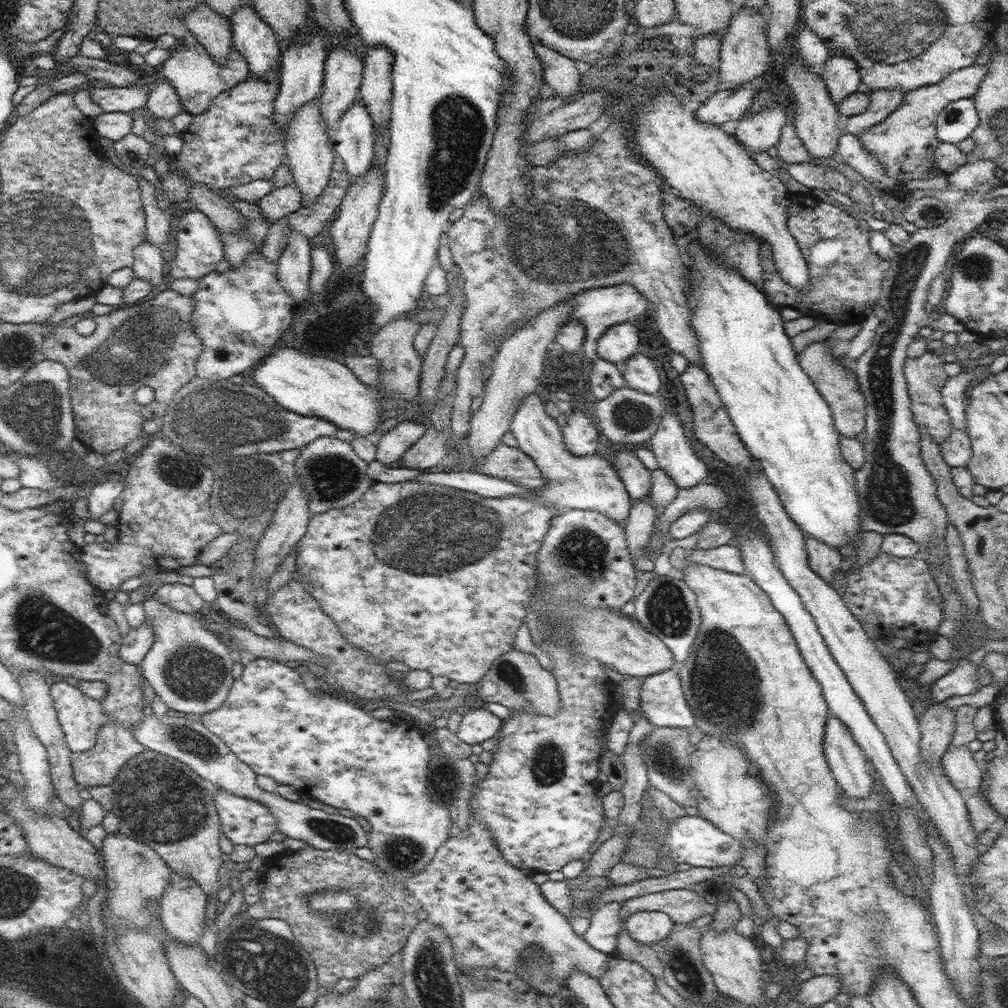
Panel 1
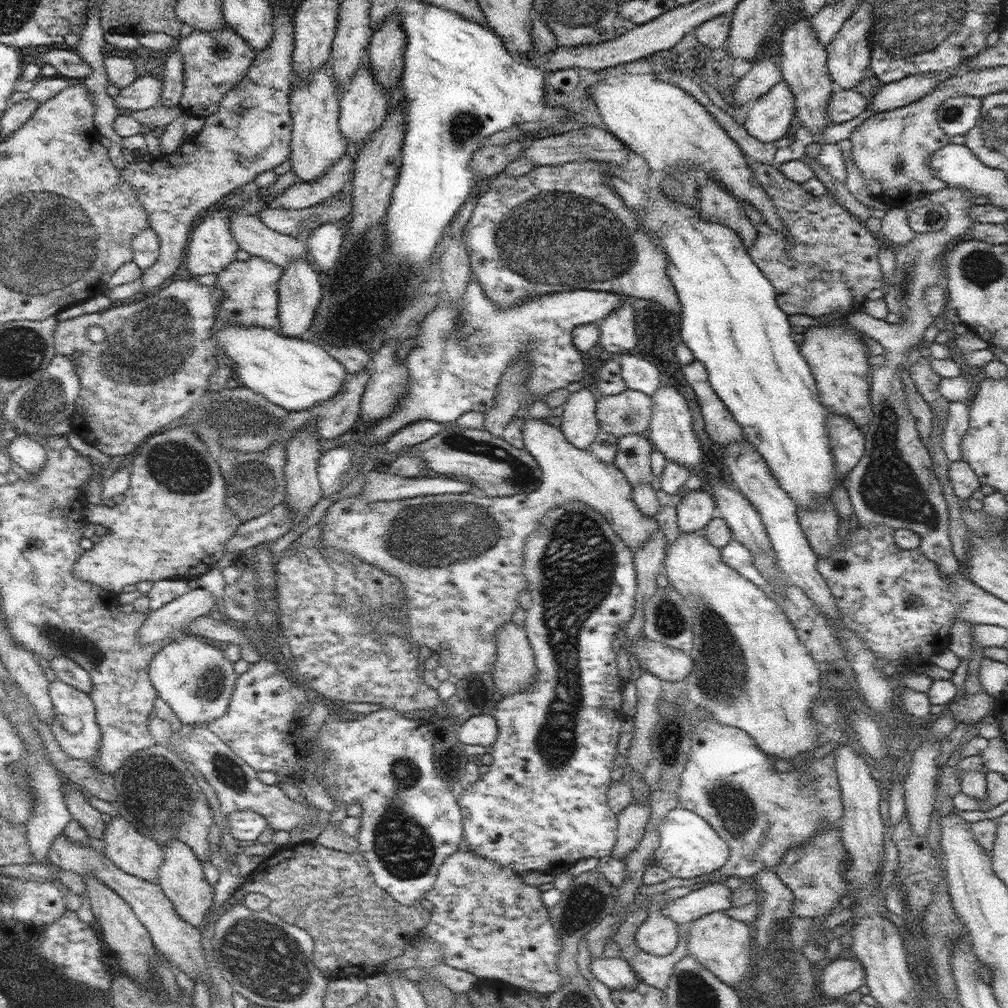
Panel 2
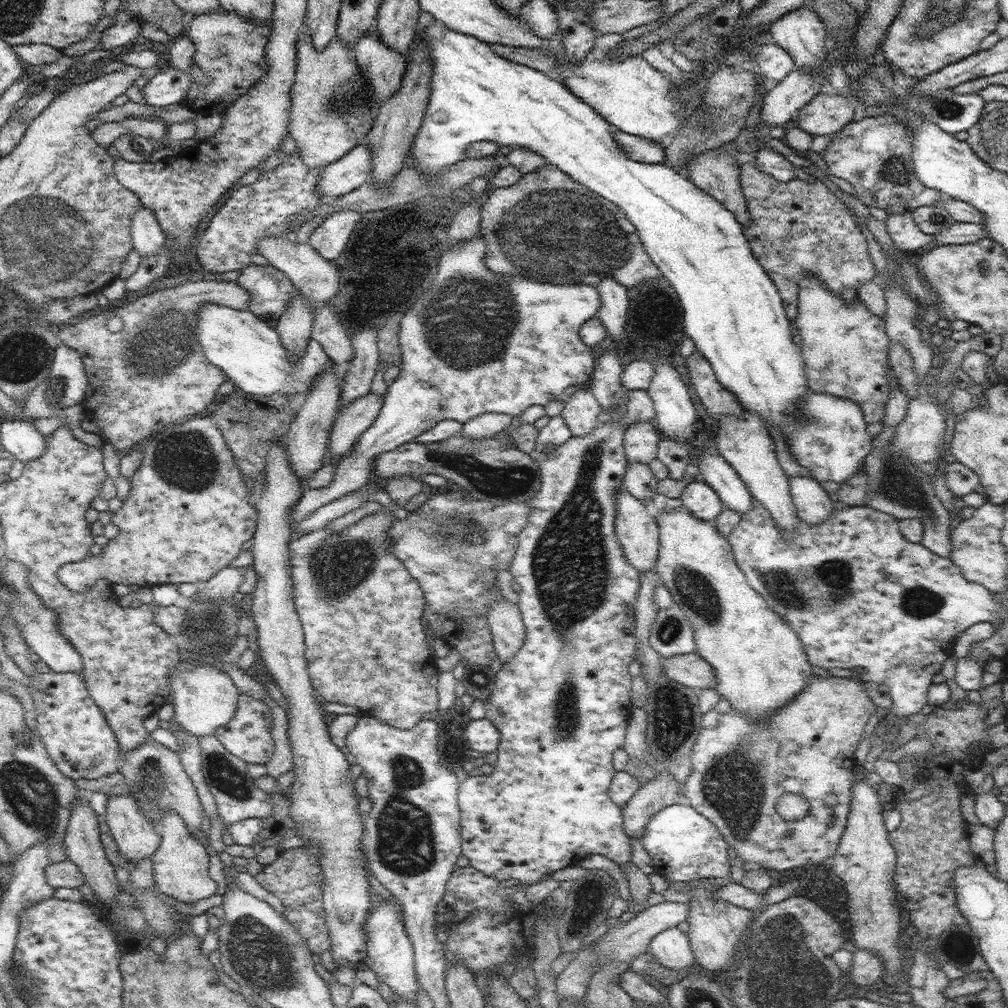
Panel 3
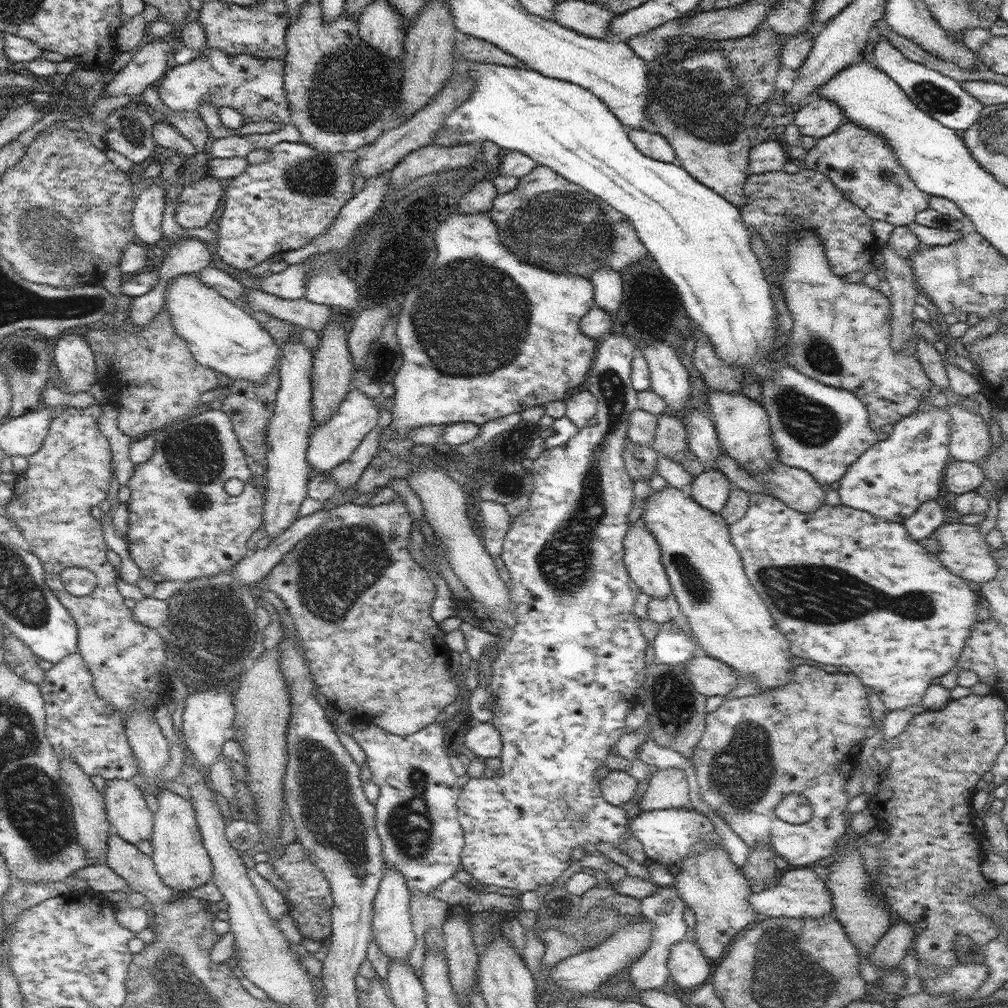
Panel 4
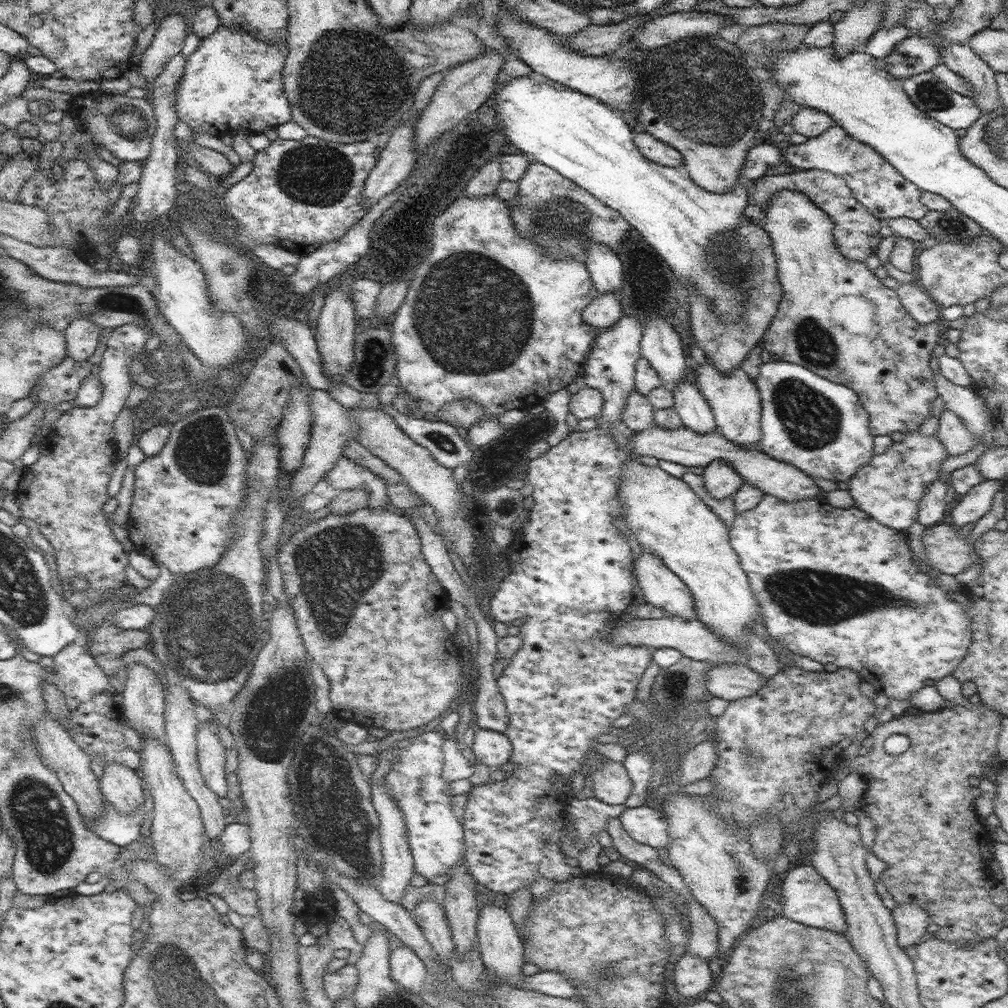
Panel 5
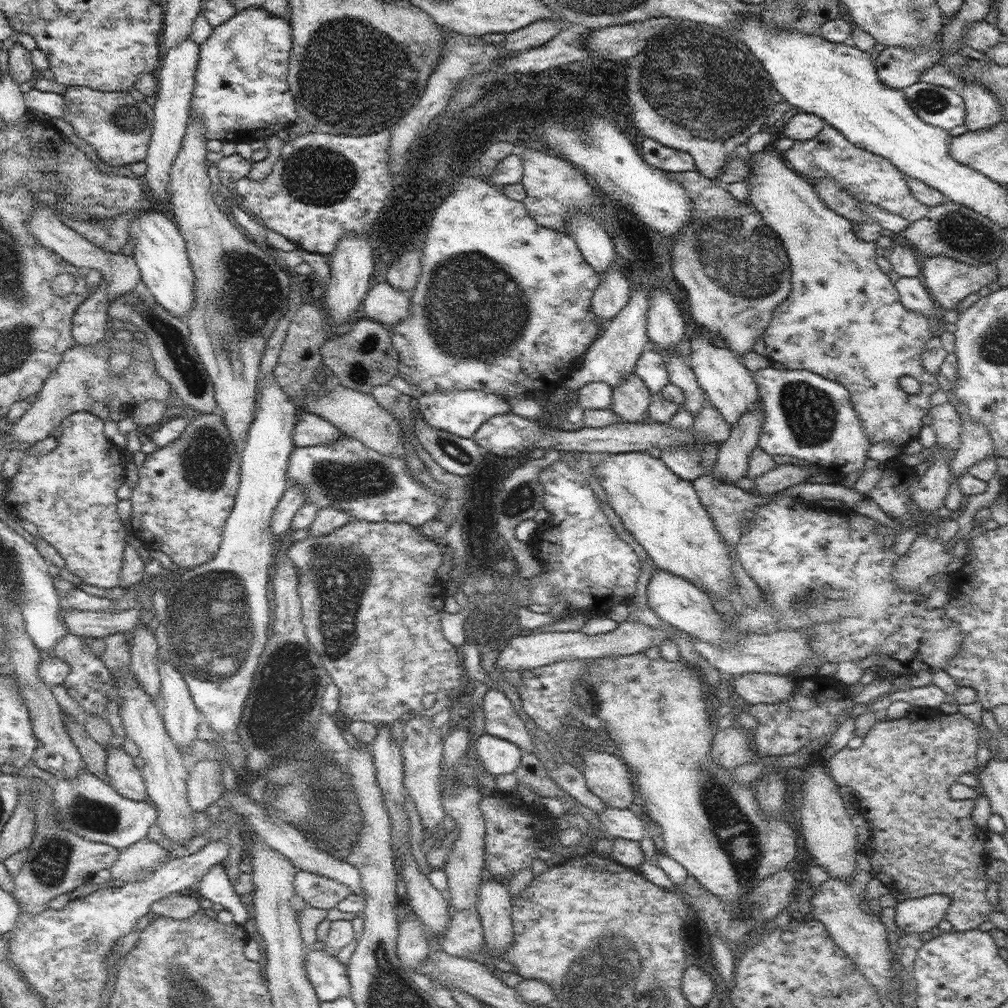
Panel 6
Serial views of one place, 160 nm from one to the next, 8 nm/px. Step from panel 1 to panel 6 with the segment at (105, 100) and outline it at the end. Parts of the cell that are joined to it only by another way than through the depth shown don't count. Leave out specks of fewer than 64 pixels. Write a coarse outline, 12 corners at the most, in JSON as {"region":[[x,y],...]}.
{"region":[[251,6],[199,45],[189,122],[252,143],[296,123],[288,18]]}

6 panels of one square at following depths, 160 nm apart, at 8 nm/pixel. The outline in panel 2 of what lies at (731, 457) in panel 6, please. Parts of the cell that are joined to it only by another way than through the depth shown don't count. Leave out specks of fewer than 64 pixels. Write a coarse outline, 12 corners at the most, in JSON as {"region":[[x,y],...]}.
{"region":[[702,489],[682,493],[679,530],[702,533],[717,515],[715,499]]}

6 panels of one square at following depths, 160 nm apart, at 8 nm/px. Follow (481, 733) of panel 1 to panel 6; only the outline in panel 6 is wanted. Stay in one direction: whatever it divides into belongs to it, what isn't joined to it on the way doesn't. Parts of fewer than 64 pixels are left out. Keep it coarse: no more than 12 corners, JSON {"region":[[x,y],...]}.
{"region":[[490,733],[472,744],[490,774],[510,774],[524,752]]}

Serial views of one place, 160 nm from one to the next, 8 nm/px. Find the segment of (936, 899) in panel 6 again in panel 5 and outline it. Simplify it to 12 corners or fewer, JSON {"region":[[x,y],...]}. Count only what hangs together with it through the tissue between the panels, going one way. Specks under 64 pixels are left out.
{"region":[[896,905],[892,915],[899,945],[918,944],[928,930],[928,911]]}

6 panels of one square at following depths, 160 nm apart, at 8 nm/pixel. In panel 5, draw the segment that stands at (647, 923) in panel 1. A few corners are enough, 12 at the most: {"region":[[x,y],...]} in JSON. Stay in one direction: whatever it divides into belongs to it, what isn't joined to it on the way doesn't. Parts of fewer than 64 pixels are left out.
{"region":[[683,953],[675,984],[684,996],[713,988],[716,968],[704,958]]}

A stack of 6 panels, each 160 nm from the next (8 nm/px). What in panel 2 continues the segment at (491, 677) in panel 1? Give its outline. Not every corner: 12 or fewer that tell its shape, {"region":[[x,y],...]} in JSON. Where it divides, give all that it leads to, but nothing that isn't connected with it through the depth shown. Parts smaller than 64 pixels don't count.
{"region":[[506,622],[496,635],[491,674],[504,696],[536,682],[525,628]]}

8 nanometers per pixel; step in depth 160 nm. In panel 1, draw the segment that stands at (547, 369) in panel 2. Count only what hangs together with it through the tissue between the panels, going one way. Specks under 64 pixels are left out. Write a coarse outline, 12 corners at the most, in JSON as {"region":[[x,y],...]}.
{"region":[[635,286],[588,289],[572,297],[592,364],[598,339],[632,321],[649,301]]}

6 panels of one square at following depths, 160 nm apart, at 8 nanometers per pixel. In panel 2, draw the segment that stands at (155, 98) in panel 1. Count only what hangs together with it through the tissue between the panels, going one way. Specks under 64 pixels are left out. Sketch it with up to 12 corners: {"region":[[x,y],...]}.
{"region":[[174,47],[164,63],[161,103],[180,102],[185,87],[183,54]]}

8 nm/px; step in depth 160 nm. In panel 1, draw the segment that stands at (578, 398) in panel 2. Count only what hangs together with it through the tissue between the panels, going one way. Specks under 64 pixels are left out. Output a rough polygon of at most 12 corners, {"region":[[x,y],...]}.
{"region":[[572,411],[561,431],[572,454],[597,452],[599,433],[586,412]]}

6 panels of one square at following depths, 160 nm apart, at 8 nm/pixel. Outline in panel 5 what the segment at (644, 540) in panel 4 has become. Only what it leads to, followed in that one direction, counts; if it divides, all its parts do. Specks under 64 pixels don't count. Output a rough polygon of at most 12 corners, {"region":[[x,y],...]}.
{"region":[[655,554],[635,568],[646,603],[696,618],[692,592]]}

